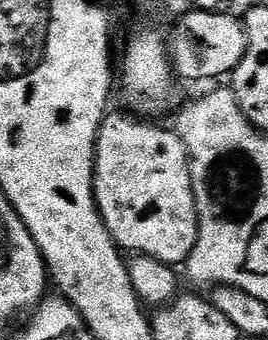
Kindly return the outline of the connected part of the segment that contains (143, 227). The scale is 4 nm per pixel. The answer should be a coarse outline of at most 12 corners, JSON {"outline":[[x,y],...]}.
{"outline":[[108,114],[95,204],[124,252],[186,264],[199,214],[174,130]]}

